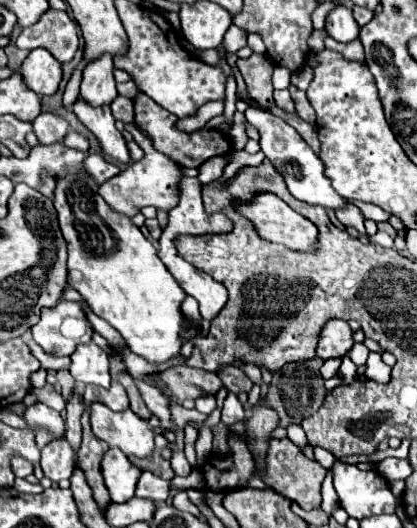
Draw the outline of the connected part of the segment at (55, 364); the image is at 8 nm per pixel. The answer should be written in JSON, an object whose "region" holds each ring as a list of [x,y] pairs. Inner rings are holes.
{"region":[[[33,339],[28,340],[27,345],[31,353],[39,360],[41,367],[45,369],[59,370],[64,367],[69,367],[71,360],[69,356],[53,356],[51,354],[45,353],[42,348],[36,344]]]}

